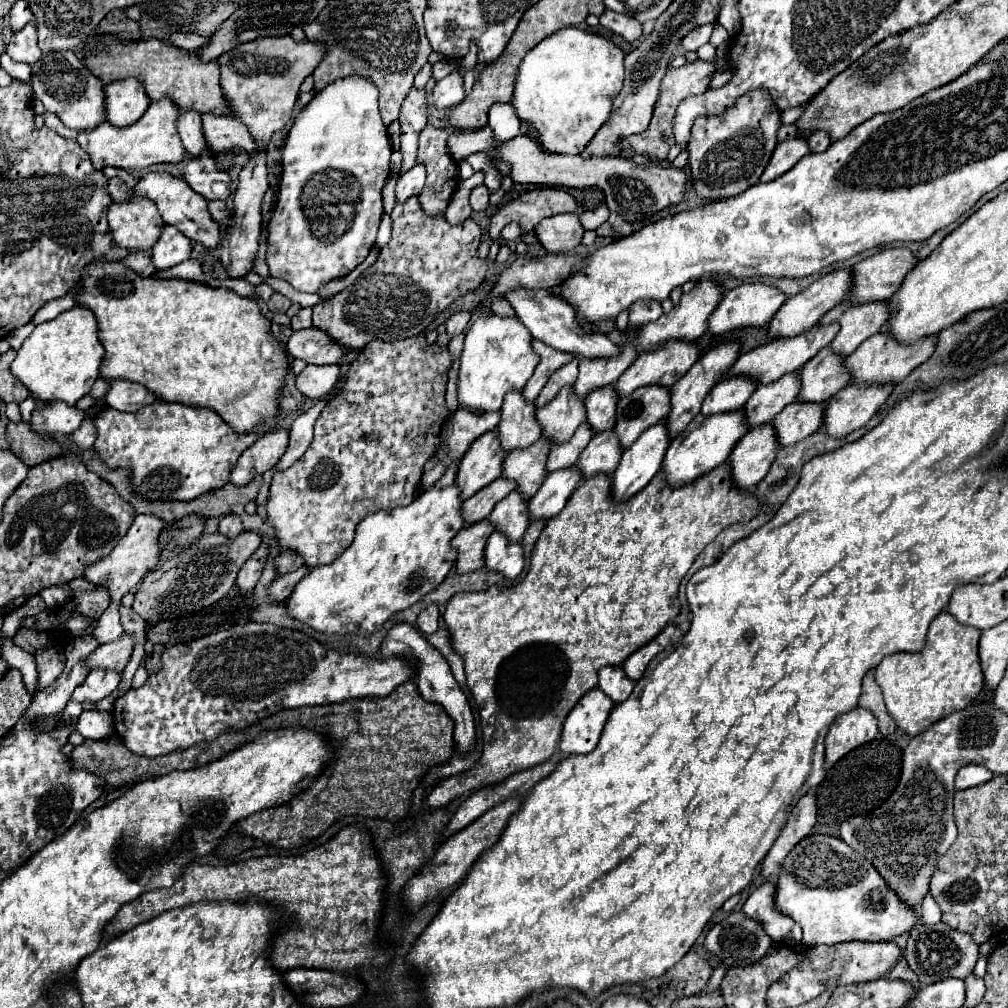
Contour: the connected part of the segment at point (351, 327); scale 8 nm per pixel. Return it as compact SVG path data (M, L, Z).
M412 196L412 200L404 204L396 204L390 218L392 238L380 250L378 260L352 286L338 292L334 298L318 302L314 306L314 326L326 332L334 342L346 346L348 350L360 350L376 338L384 342L396 342L422 334L442 310L446 310L458 296L476 290L486 276L486 260L478 258L482 234L480 226L474 220L466 220L460 226L452 226L444 218L426 216L416 196Z

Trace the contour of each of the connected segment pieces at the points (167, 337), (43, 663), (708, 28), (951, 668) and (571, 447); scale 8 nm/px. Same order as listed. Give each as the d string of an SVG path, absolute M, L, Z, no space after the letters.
M106 258L88 264L78 286L80 292L74 304L92 310L98 320L98 338L104 350L108 350L100 366L104 380L132 380L144 384L166 402L212 408L236 432L250 432L256 424L274 422L278 394L290 364L280 342L270 332L270 320L262 314L256 300L242 298L234 290L210 288L182 278L142 278L122 262L110 262Z
M50 646L50 648L36 650L34 656L36 656L36 664L38 664L38 674L40 674L38 686L40 686L40 690L44 690L62 674L62 670L64 670L64 652Z
M704 24L704 26L700 26L700 28L694 28L694 30L692 30L688 36L684 36L684 40L682 40L684 50L696 52L702 44L706 44L706 42L710 40L712 28L714 28L714 24Z
M940 612L934 622L930 624L928 630L928 642L924 650L908 654L908 652L896 652L886 656L878 666L876 666L876 682L880 684L884 692L884 700L888 706L890 716L896 720L898 728L904 732L916 736L930 728L934 722L942 720L944 716L964 710L984 688L984 674L980 668L980 658L978 658L978 640L980 640L980 630L974 626L964 626L956 622L956 618L950 612Z
M582 422L580 428L574 432L574 436L568 442L560 444L560 448L552 448L550 460L548 460L548 472L574 466L580 452L588 446L590 440L592 440L592 428L588 428L588 424Z

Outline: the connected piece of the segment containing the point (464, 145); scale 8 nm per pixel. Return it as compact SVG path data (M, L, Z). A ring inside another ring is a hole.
M488 126L480 130L464 130L454 132L448 138L448 152L456 162L466 160L472 152L488 152L488 148L494 148L492 144L492 130Z

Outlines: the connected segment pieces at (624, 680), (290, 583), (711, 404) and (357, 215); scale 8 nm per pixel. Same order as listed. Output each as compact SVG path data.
M604 666L598 670L598 676L598 688L604 690L616 704L624 702L634 690L634 682L626 676L622 666Z
M302 566L302 568L298 568L298 570L294 570L294 572L288 572L288 574L284 574L284 576L280 576L276 582L272 582L272 586L270 586L270 596L272 596L272 600L288 600L288 596L292 594L292 588L302 580L302 576L306 576L310 572L310 568L308 566Z
M724 380L724 384L716 384L706 396L702 404L702 414L712 416L718 412L740 410L754 390L756 384L752 384L752 380Z
M348 76L322 88L294 118L282 148L282 182L268 224L270 246L266 262L270 276L286 280L298 292L318 292L324 282L346 276L370 252L376 240L382 208L382 188L388 178L392 144L378 112L378 92L370 80Z

